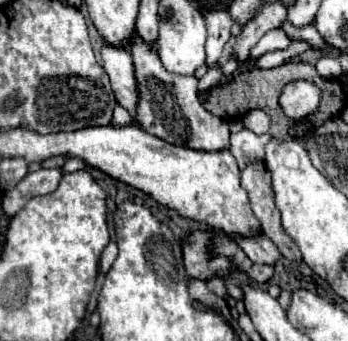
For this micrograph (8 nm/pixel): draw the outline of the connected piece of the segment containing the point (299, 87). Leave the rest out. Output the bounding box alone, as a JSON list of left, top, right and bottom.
[280,81,320,119]

